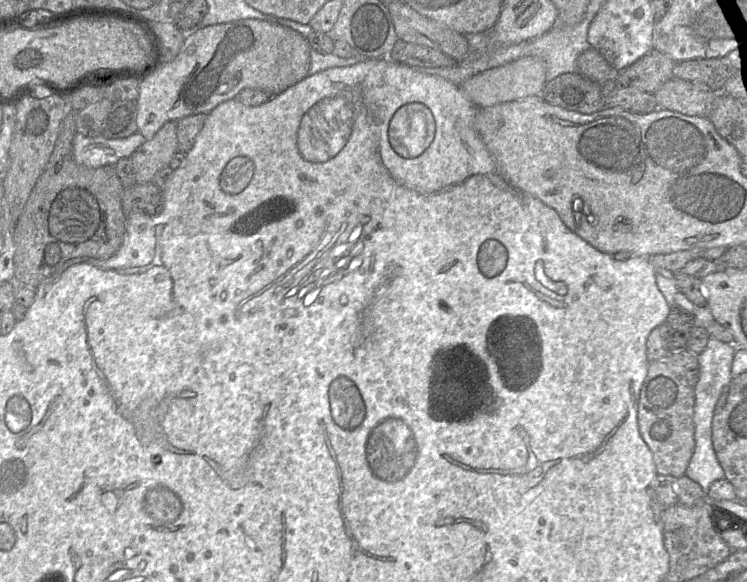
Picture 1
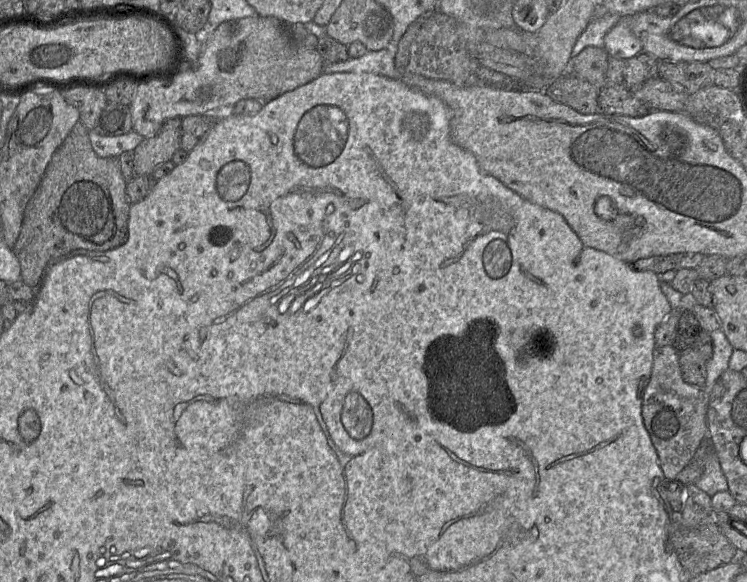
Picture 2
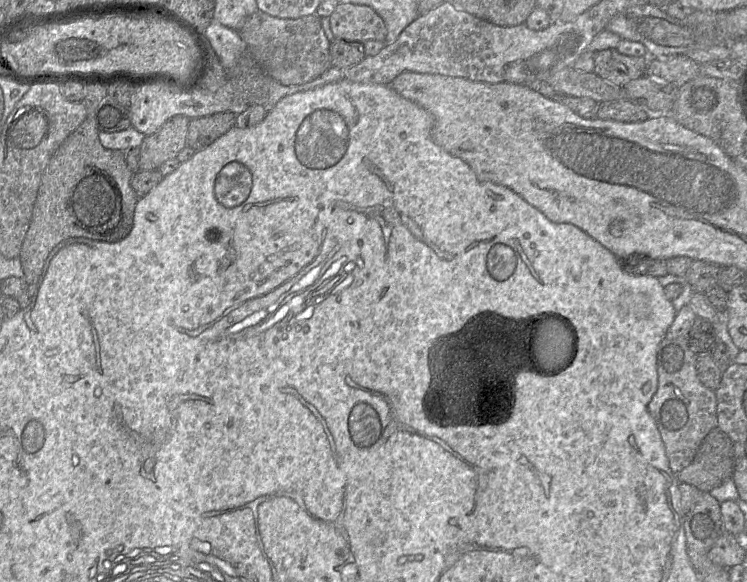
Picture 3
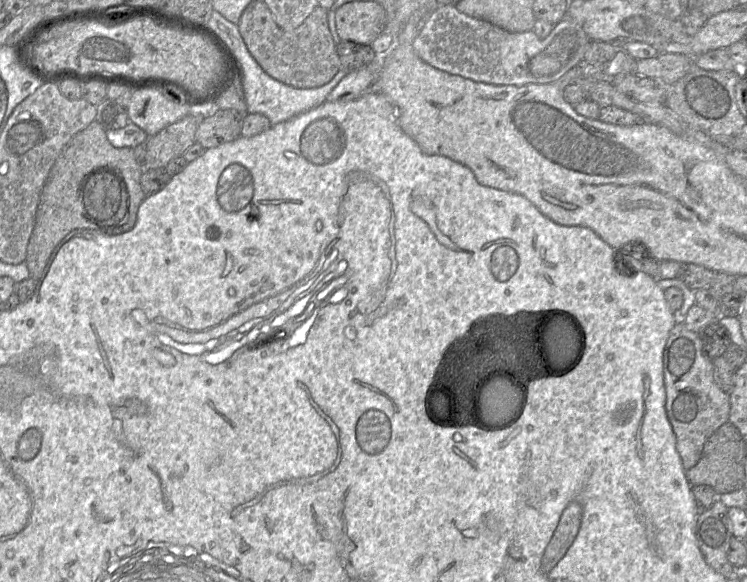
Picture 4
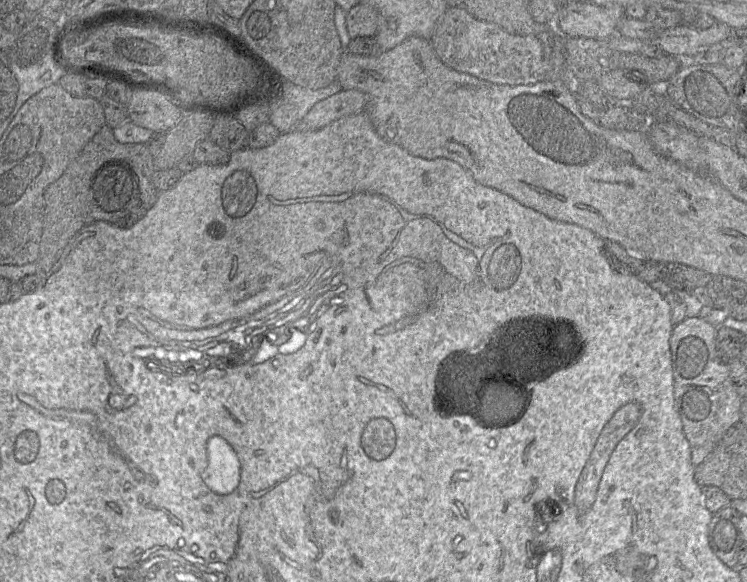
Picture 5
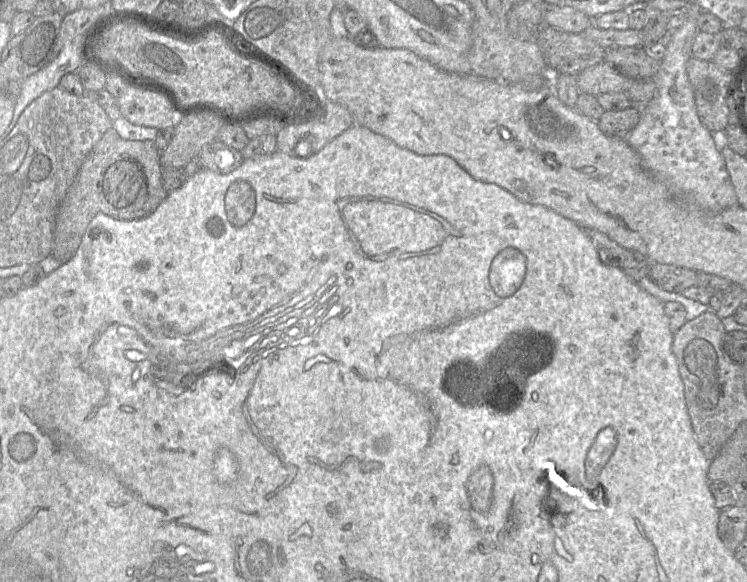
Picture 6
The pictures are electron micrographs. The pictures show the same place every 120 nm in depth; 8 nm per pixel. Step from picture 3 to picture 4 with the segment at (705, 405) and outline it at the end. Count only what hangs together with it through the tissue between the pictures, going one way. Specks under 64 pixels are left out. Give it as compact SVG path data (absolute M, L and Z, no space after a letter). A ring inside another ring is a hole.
M678 320L669 333L663 352L663 374L665 409L683 467L688 470L698 463L708 438L729 422L730 398L714 380L713 363L703 352L699 334L688 330L682 320Z

